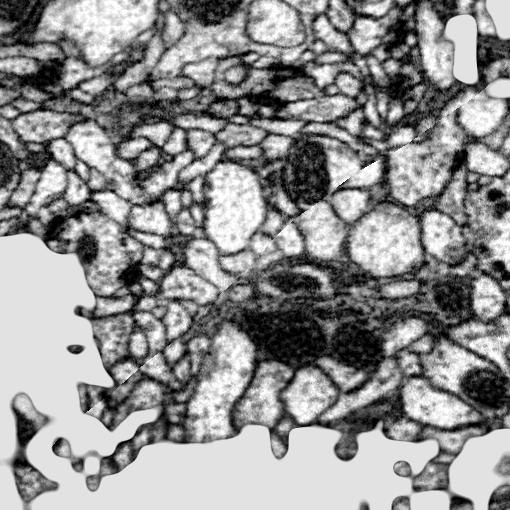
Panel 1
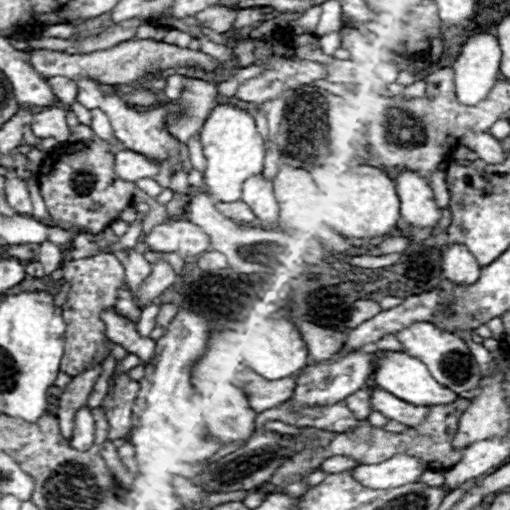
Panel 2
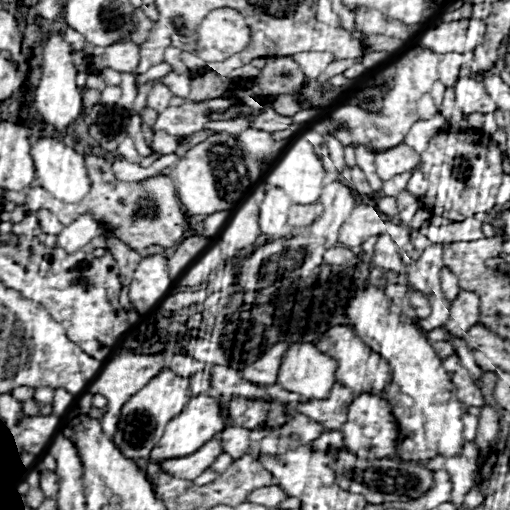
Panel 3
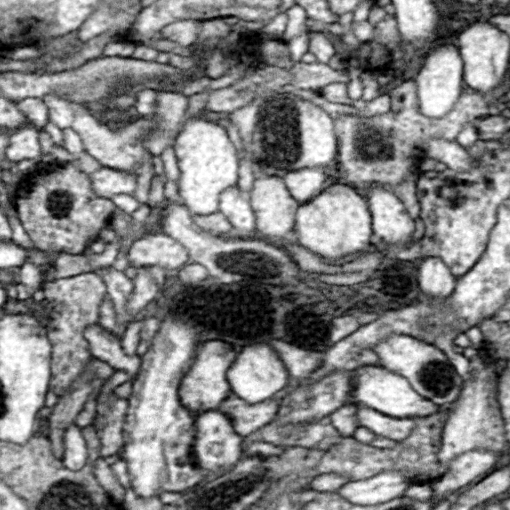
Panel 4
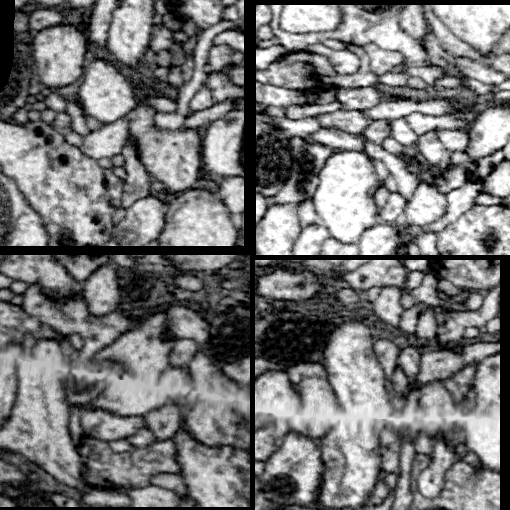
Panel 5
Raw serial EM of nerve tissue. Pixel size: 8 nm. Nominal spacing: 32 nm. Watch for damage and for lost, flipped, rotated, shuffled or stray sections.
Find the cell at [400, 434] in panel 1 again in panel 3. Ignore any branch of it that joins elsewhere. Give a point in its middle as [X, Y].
[234, 441]

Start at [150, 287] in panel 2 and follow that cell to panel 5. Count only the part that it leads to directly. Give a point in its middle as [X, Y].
[386, 306]

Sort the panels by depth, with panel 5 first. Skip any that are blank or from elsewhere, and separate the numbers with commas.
5, 1, 3, 4, 2

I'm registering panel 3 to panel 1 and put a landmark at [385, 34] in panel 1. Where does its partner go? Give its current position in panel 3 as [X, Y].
[103, 64]

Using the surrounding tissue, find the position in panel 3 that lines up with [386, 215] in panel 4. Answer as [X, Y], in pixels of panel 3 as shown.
[154, 278]

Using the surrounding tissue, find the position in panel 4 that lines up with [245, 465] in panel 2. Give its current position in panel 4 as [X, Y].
[233, 489]

